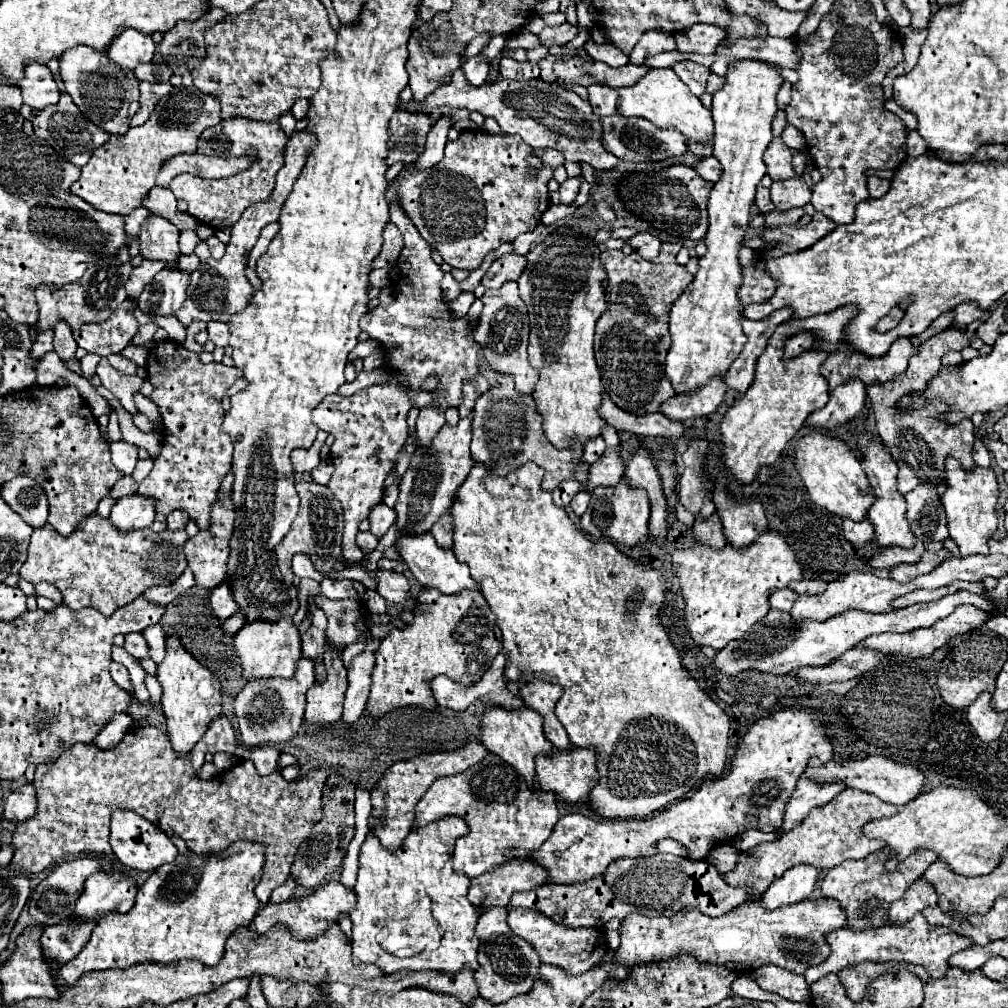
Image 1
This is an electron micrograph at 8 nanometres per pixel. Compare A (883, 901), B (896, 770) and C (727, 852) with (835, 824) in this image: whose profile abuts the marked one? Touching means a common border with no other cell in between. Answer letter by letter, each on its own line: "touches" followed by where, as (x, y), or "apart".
A: touches (853, 858)
B: touches (873, 794)
C: touches (735, 865)

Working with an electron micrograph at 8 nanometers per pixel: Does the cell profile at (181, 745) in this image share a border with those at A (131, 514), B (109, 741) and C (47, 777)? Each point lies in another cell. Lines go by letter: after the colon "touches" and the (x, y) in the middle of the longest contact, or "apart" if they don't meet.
A: apart
B: apart
C: touches (196, 742)

